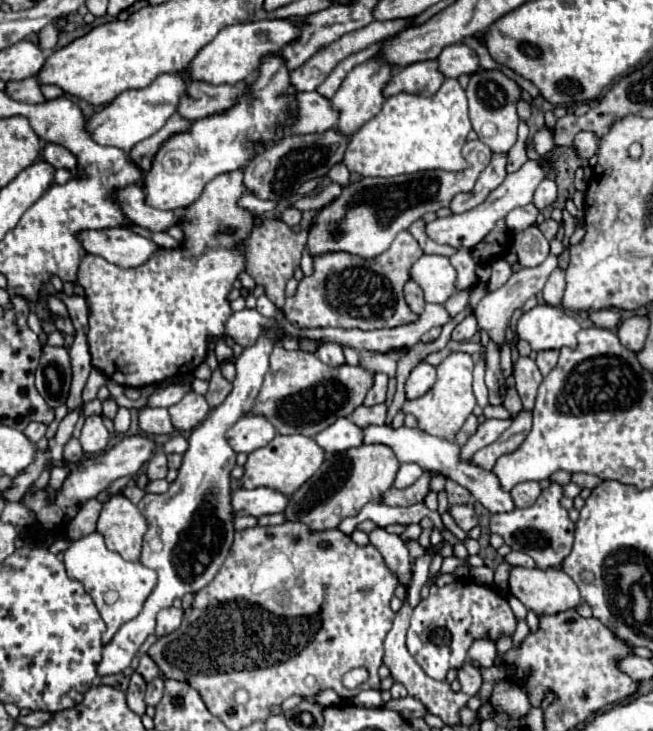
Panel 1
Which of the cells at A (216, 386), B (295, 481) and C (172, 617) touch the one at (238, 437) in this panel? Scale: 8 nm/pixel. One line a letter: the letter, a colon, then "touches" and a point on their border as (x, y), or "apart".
A: apart
B: touches (263, 445)
C: apart

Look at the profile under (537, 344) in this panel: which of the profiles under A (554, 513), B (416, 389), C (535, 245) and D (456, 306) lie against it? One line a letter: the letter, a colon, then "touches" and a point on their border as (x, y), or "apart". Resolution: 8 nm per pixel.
A: apart
B: apart
C: apart
D: apart

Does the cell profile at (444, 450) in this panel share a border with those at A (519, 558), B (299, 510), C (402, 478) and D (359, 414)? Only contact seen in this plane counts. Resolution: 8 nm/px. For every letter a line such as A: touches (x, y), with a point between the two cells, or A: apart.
A: apart
B: touches (385, 445)
C: touches (414, 463)
D: touches (373, 425)

